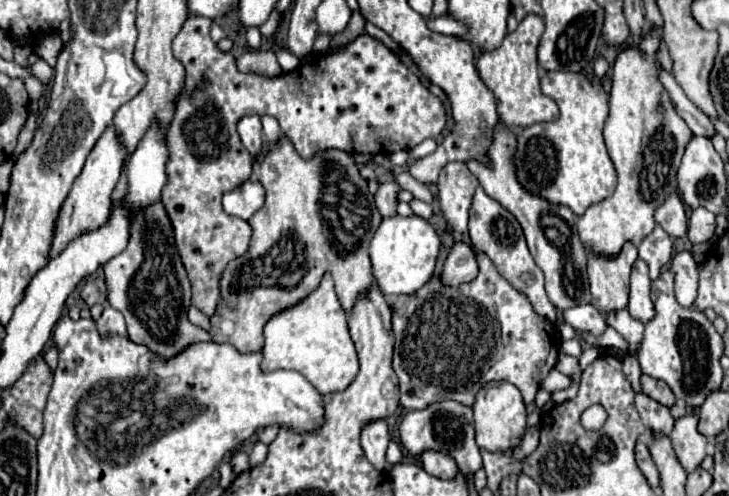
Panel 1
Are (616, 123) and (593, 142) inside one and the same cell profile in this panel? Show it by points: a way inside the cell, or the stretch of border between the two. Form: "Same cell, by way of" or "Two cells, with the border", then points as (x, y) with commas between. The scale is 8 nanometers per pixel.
Two cells, with the border (613, 193), (618, 182), (618, 176), (615, 165), (611, 158), (609, 158), (603, 136), (604, 125), (609, 113), (608, 90)

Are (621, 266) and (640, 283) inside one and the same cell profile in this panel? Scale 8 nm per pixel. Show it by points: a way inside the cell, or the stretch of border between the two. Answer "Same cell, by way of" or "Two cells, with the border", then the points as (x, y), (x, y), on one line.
Two cells, with the border (628, 309), (630, 275), (632, 272), (632, 267), (635, 265), (635, 262), (638, 260), (638, 258)

